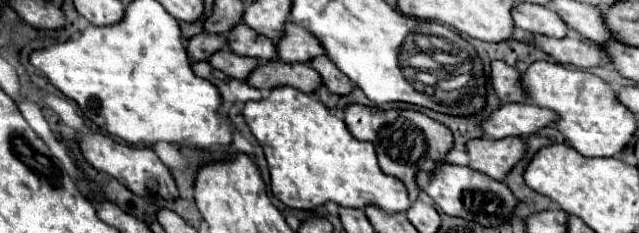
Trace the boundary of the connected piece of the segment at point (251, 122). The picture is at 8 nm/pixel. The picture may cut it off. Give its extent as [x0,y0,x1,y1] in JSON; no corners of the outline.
[243,87,411,213]

